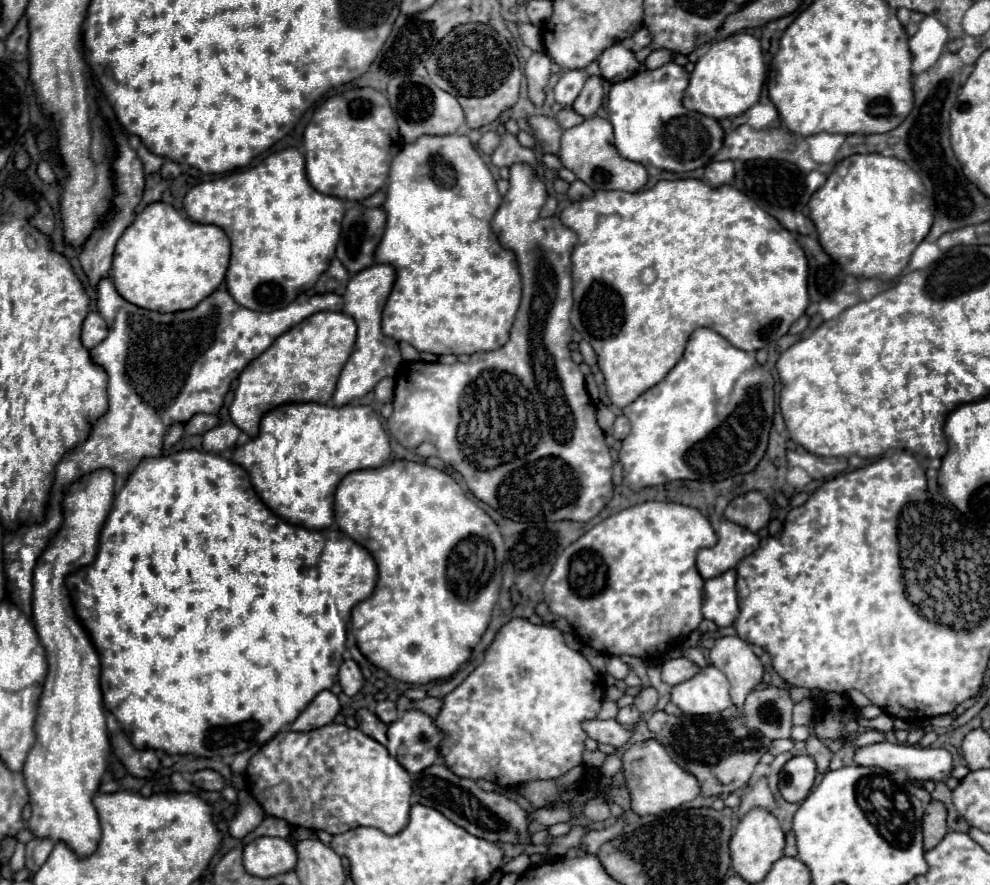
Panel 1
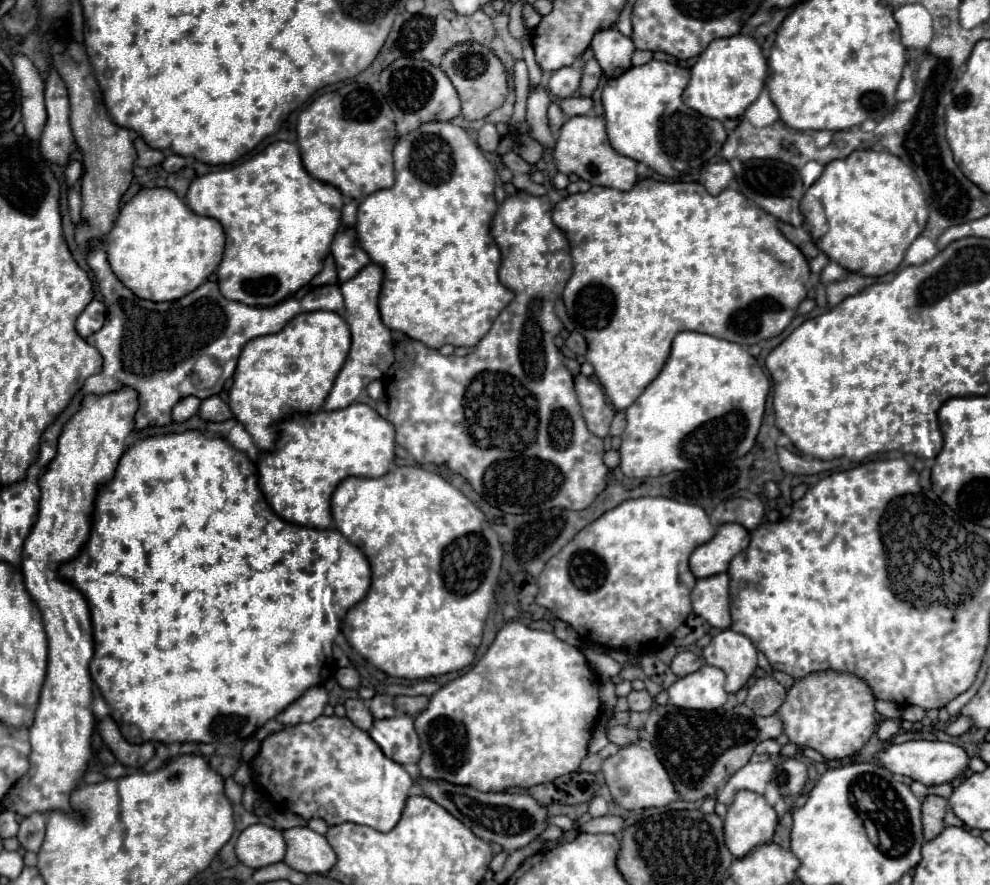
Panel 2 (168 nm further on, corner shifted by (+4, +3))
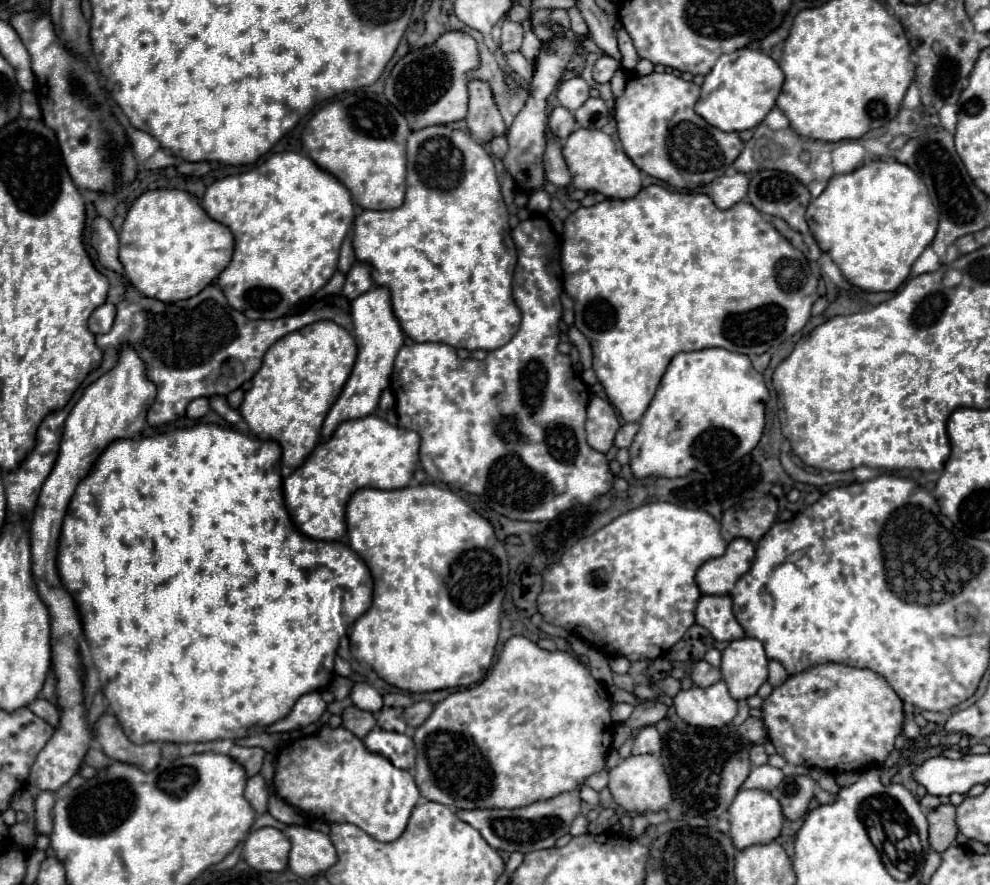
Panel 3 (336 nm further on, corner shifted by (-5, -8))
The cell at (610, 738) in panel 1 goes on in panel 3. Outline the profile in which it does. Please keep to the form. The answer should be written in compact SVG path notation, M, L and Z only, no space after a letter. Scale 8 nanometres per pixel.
M645 726L633 740L633 754L659 754L661 752L661 736L655 726Z

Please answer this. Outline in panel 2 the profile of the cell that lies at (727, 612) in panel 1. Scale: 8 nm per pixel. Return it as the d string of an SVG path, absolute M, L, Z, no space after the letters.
M718 573L712 577L698 579L692 591L692 609L696 615L704 617L712 627L730 627L730 595L728 595L728 573Z

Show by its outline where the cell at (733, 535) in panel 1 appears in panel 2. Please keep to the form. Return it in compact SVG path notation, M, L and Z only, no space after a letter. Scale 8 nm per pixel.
M724 523L720 525L714 539L700 545L690 555L690 571L694 577L710 577L716 573L728 571L732 557L744 551L750 543L748 531L738 523Z

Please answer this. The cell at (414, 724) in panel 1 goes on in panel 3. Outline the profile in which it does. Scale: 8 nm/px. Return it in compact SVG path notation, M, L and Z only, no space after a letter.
M373 728L373 732L369 732L363 738L363 744L369 752L389 758L391 764L397 768L403 768L403 770L413 768L415 748L413 748L413 740L407 734Z

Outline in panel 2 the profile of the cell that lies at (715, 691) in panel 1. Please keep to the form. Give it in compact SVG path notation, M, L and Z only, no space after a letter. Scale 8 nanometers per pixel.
M702 665L696 673L680 677L668 687L670 703L682 709L704 709L712 711L726 703L728 693L724 691L724 671L712 665Z

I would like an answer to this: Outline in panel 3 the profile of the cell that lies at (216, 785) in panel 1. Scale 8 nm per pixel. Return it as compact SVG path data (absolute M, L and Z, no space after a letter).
M233 746L229 756L233 756L239 764L245 766L247 770L247 776L251 778L253 776L253 762L255 762L255 774L261 770L261 764L263 764L263 756L265 756L265 750L263 748L245 748L245 746Z

